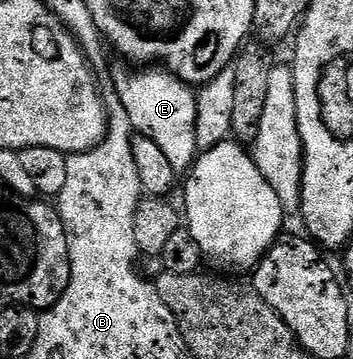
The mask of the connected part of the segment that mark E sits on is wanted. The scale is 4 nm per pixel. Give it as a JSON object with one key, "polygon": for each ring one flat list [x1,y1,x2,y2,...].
{"polygon":[[145,66,140,70,129,68,114,70,111,88,117,93,123,110,127,110,127,118,131,118,134,133,156,142,178,174,188,173,199,155,195,138,197,92,164,67]]}

